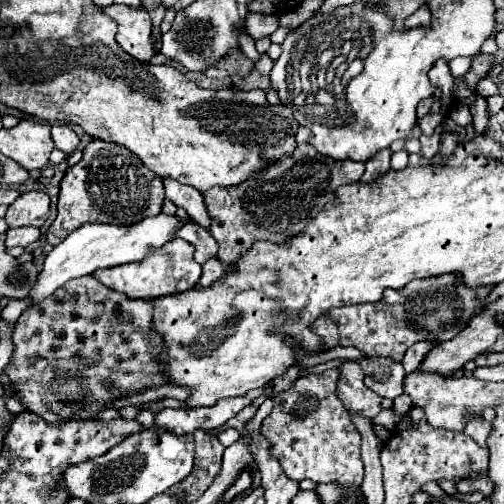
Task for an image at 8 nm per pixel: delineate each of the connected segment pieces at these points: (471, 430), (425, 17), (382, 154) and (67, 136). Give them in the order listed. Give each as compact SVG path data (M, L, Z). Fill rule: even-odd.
M474 418L474 422L470 422L470 426L464 428L464 434L472 436L480 446L486 446L486 438L490 434L490 422L486 422L484 418Z
M422 6L420 10L416 10L408 20L406 26L426 26L430 24L430 10L426 6Z
M380 150L378 154L374 154L374 158L370 158L370 162L366 162L366 172L364 172L362 180L372 182L372 180L380 178L390 168L391 155L392 150Z
M62 124L52 126L52 140L54 140L56 148L66 152L66 154L72 154L76 150L78 142L80 142L76 132L72 128L68 128L68 126L62 126Z

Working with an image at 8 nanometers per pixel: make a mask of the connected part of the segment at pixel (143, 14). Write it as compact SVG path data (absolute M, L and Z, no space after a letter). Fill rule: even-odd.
M112 4L102 10L118 24L116 42L124 52L134 56L136 60L148 62L154 56L150 34L152 34L152 20L144 8L130 8Z

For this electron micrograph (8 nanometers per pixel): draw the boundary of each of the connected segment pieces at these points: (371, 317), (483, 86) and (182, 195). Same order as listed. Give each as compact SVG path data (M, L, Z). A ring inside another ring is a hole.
M442 274L436 278L428 280L414 280L410 282L402 292L398 290L386 290L384 298L374 304L354 304L354 306L342 306L342 308L332 308L330 318L338 326L340 334L340 346L354 346L358 348L364 356L386 356L392 358L394 362L402 362L404 352L422 340L430 342L440 342L440 322L456 322L456 306L478 306L486 300L494 286L484 286L484 288L466 288L462 284L462 278L458 274Z
M486 76L486 78L482 78L477 86L477 93L482 97L487 98L488 96L499 94L499 89L492 81L490 76Z
M172 178L164 180L164 188L166 188L166 198L170 198L176 206L182 206L198 226L210 230L210 214L206 210L204 196L198 190L194 190L192 186L180 184Z

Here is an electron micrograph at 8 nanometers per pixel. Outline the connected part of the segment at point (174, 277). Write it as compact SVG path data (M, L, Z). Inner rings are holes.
M174 238L174 242L168 242L160 250L154 250L142 262L130 262L130 264L112 266L112 268L94 272L94 276L104 286L116 292L122 292L128 298L142 298L142 300L154 300L160 296L174 294L174 292L190 290L198 284L200 274L202 274L202 266L194 260L194 246L182 238Z

